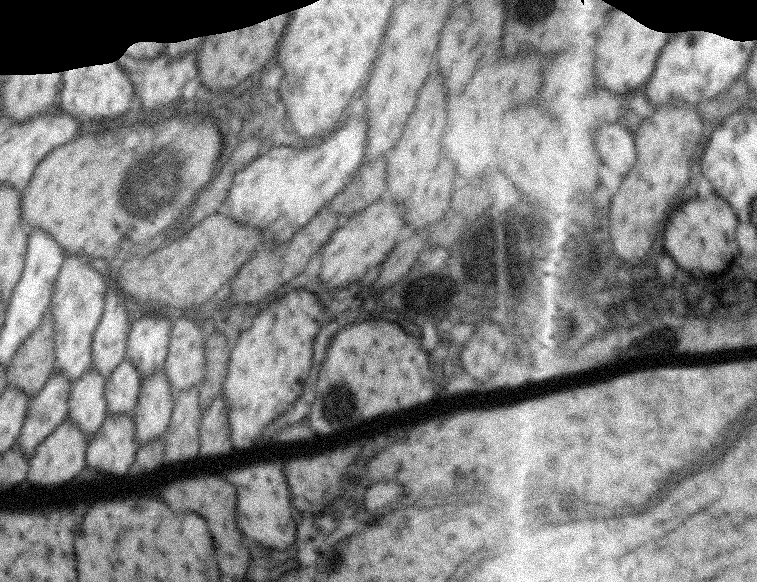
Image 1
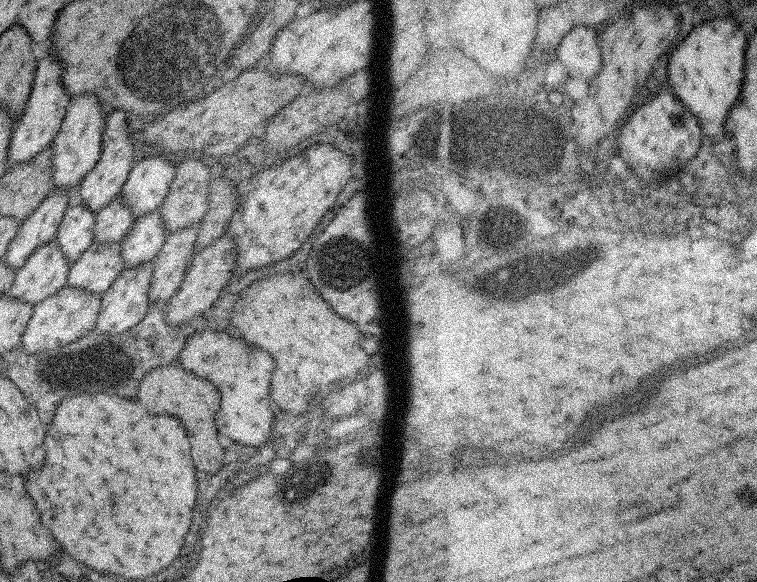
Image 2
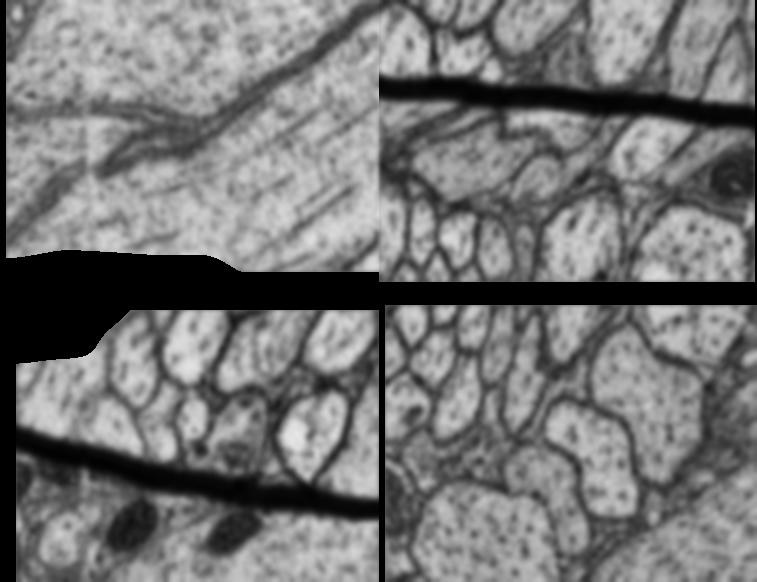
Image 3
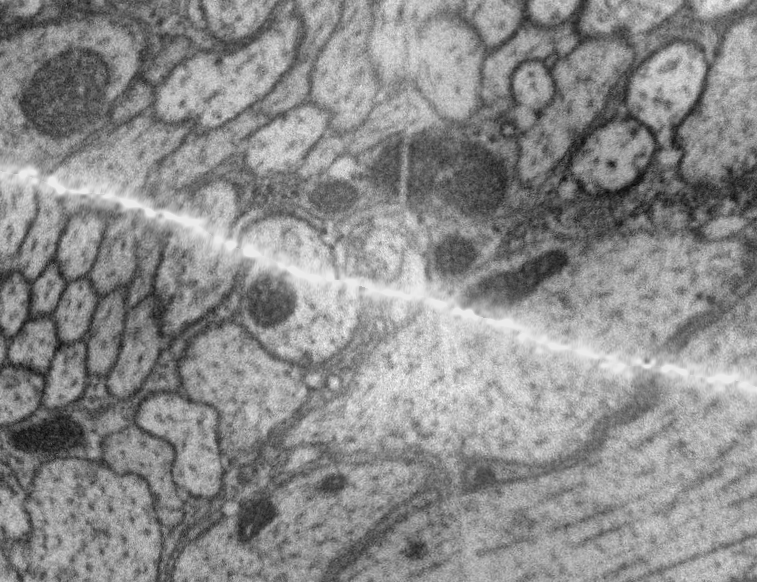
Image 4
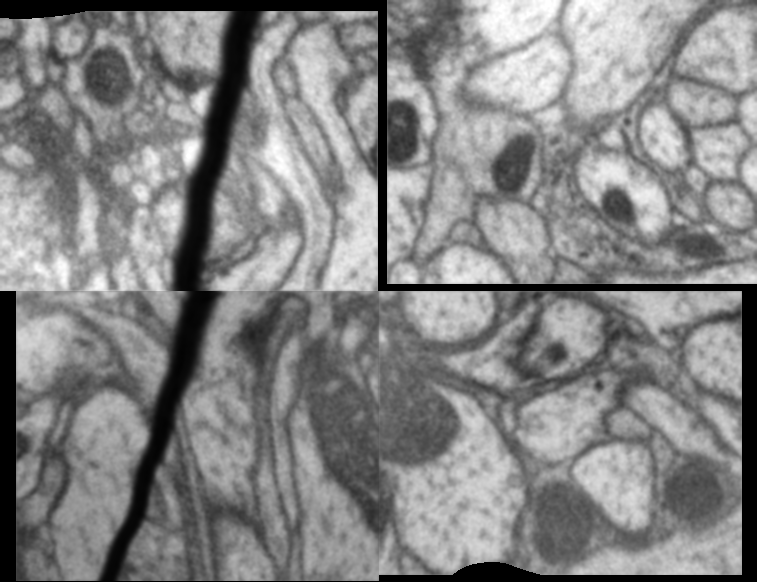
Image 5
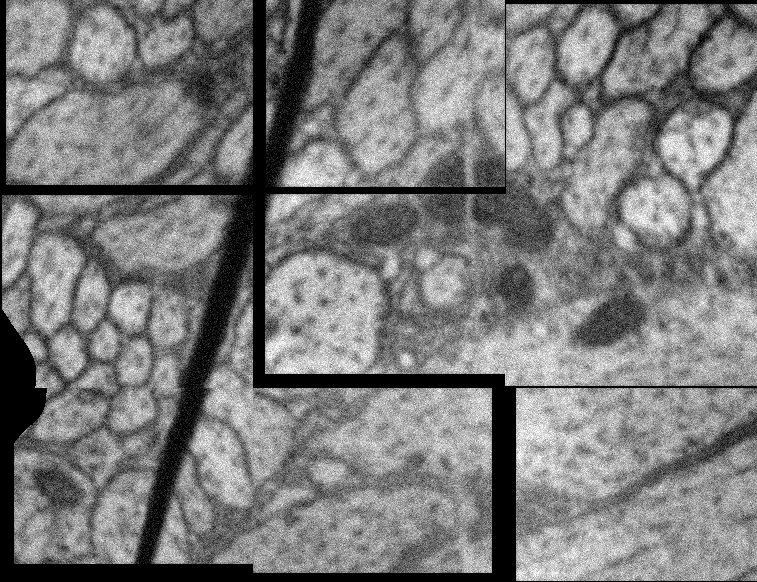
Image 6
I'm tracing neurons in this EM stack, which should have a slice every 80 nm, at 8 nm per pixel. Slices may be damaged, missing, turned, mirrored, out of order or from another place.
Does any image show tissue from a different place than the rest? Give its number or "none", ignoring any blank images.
5

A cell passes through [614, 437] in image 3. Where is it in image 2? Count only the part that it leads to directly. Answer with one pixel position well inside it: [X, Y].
[242, 373]

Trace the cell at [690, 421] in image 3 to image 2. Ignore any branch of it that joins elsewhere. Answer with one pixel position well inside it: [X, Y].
[315, 349]

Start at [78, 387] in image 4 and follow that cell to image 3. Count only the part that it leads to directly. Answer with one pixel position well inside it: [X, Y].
[457, 404]

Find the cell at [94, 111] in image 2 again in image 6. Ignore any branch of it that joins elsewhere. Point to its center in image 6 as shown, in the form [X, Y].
[56, 258]

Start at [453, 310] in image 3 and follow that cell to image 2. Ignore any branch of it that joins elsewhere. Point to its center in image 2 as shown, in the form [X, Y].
[114, 219]

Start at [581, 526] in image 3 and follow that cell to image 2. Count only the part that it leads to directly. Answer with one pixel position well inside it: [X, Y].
[170, 390]

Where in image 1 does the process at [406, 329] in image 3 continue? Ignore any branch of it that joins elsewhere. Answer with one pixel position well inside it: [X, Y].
[87, 405]

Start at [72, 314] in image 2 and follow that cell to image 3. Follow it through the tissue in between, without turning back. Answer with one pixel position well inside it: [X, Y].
[392, 413]

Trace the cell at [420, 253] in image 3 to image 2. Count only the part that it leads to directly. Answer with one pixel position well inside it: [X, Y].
[104, 182]

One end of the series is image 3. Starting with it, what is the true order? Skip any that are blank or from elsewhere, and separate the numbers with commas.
3, 6, 1, 4, 2

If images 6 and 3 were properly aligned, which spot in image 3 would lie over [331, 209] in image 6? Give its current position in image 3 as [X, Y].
[698, 154]

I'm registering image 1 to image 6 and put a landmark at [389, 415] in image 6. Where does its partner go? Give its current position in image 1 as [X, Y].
[450, 428]

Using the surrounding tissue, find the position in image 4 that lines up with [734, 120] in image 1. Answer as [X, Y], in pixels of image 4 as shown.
[661, 60]

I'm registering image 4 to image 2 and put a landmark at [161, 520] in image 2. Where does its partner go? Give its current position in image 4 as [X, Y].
[130, 571]

